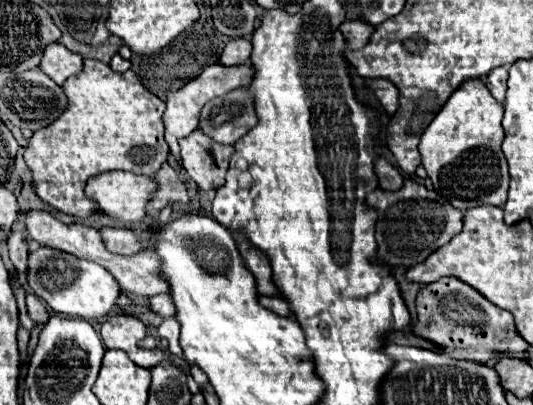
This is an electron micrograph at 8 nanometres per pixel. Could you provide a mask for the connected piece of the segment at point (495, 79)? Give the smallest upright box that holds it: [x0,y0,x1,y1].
[487,66,509,102]

